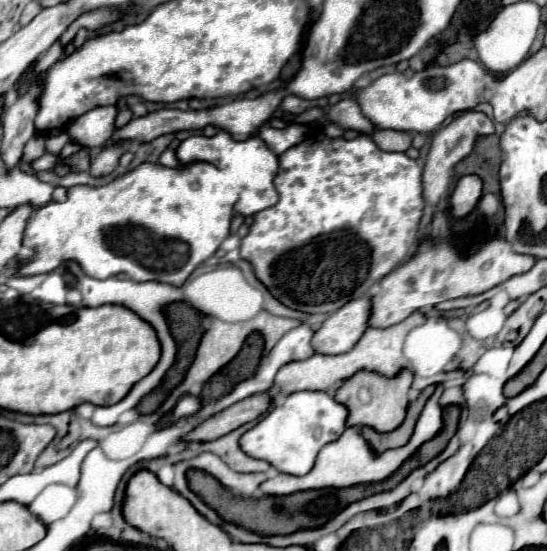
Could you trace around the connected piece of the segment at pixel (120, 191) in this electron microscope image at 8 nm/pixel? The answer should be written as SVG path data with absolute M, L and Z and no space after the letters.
M142 162L104 186L72 186L64 202L50 202L30 216L22 244L32 250L32 256L20 264L16 276L46 274L66 260L74 260L80 264L82 272L92 278L128 274L136 282L156 280L182 286L192 270L210 258L220 248L222 240L228 238L236 200L238 188L210 162L192 162L178 168Z

